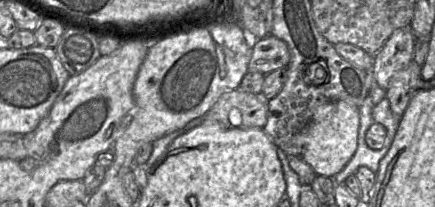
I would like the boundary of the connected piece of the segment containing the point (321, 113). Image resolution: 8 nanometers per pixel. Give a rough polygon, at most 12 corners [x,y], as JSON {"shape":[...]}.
{"shape":[[320,105],[303,129],[302,159],[334,177],[358,144],[359,108]]}

